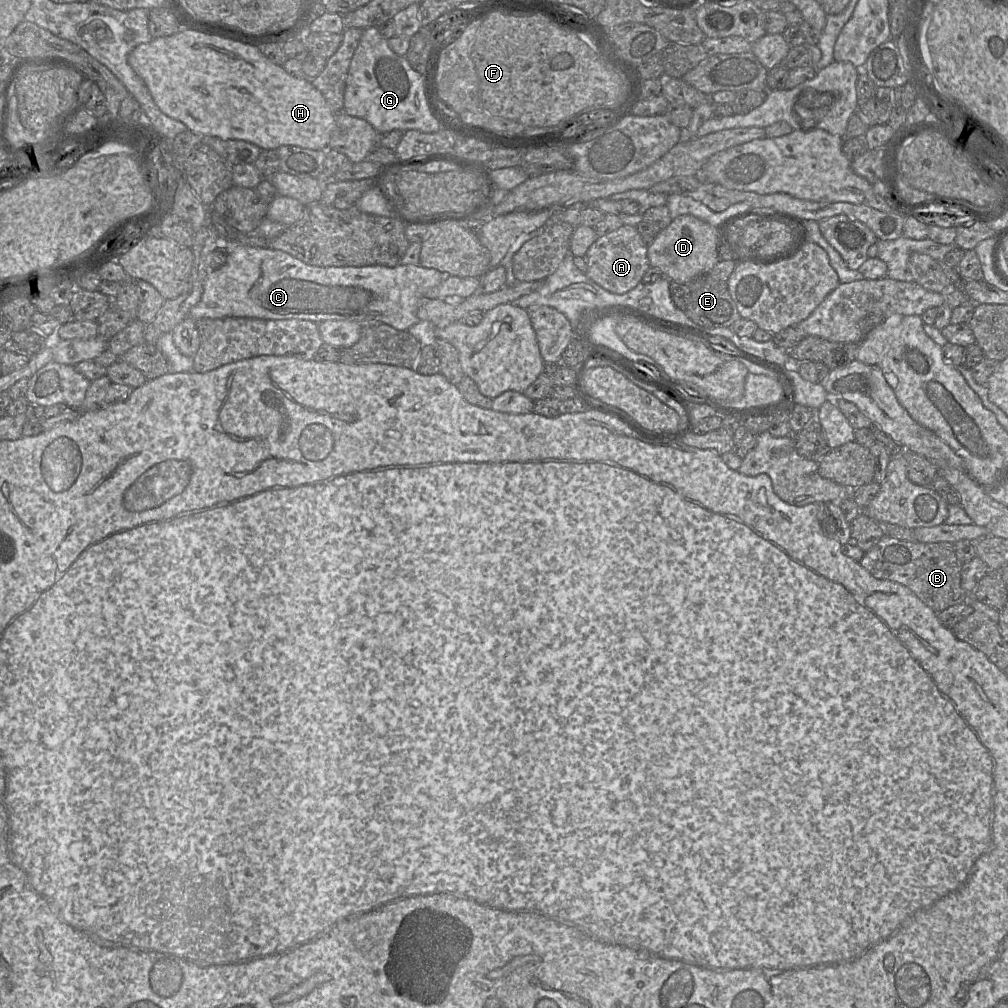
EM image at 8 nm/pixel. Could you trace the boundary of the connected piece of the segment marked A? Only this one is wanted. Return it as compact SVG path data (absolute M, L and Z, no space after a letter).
M622 225L620 228L598 237L586 252L586 276L605 290L623 294L635 288L651 267L648 258L648 244L644 242L637 228Z

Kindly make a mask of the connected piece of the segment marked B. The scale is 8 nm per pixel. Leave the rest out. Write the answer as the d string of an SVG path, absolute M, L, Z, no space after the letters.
M884 535L864 553L859 563L875 578L906 586L936 613L965 602L969 597L961 587L963 563L957 558L952 542L908 542Z

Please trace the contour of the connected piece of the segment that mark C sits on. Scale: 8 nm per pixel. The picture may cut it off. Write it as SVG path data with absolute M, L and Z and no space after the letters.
M227 245L230 247L230 254L228 256L227 262L220 268L212 271L208 274L204 281L203 292L200 301L191 308L188 316L181 321L178 325L172 330L174 344L179 349L179 351L188 357L195 357L200 344L201 338L196 327L196 321L201 318L211 318L211 319L220 319L226 317L250 317L258 319L303 319L310 320L316 323L320 323L325 320L349 320L355 321L363 324L388 324L398 330L407 330L410 332L416 332L421 330L421 335L423 335L423 323L420 323L417 316L418 307L422 300L425 299L425 295L429 290L439 285L446 276L443 273L439 272L436 269L425 268L421 265L398 265L395 267L387 267L382 265L374 266L363 266L363 267L320 267L308 265L301 260L291 256L290 254L274 249L267 249L261 247L251 247L248 245Z

